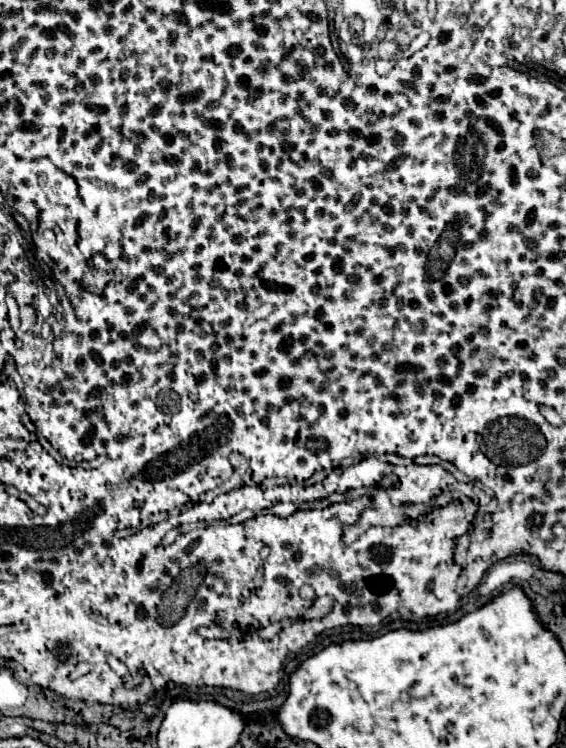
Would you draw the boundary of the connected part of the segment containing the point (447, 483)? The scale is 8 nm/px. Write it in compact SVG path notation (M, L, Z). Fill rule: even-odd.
M410 465L410 475L397 475L398 483L388 491L393 505L423 503L442 490L454 487L454 477L440 465Z

